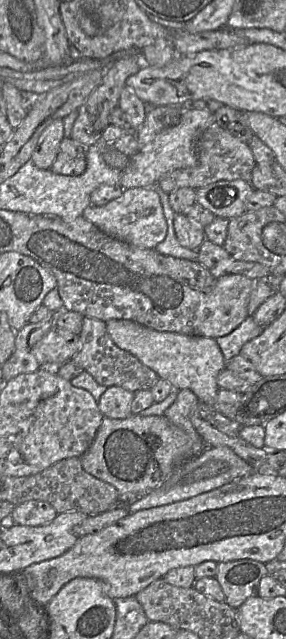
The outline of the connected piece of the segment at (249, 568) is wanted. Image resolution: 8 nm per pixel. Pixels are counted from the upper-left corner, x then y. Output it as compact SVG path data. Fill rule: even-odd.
M242 559L217 563L215 579L224 593L224 602L237 610L248 598L257 596L260 580L270 574L264 563Z

